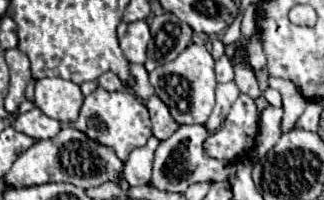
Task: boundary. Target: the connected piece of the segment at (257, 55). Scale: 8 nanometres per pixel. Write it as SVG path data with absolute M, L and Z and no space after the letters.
M254 34L254 36L250 38L248 56L250 56L250 62L252 62L254 70L260 70L260 68L264 68L266 64L266 57L262 48L262 40L260 40L260 34Z

